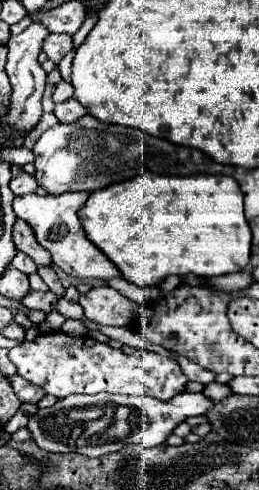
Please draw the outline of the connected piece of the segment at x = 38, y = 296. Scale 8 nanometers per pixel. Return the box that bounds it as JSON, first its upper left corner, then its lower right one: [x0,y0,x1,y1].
[21,290,59,314]

